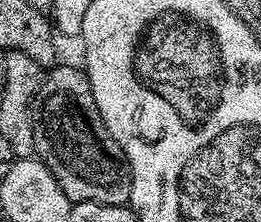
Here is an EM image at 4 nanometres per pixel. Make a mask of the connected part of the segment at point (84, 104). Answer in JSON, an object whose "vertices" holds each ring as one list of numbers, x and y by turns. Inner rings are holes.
{"vertices":[[61,65,50,68,44,83,39,87,33,104,33,130,35,131,36,156,55,175,63,195,71,203,103,203,104,205,129,205,129,196,133,186,133,172,129,170,129,160,125,152,115,143,91,91,91,83,84,68,73,65]]}

